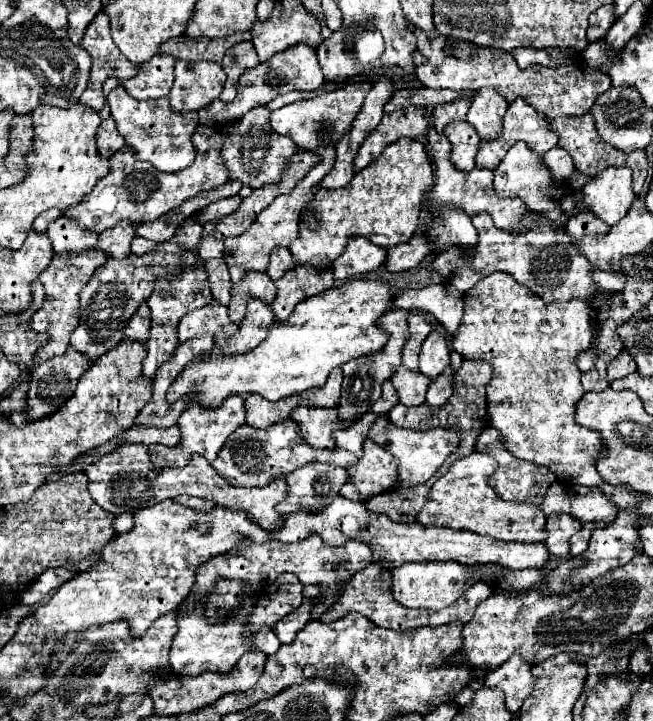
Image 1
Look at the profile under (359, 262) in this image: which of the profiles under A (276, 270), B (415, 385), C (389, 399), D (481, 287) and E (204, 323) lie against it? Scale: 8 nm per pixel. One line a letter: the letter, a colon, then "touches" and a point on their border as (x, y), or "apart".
A: apart
B: apart
C: apart
D: apart
E: apart

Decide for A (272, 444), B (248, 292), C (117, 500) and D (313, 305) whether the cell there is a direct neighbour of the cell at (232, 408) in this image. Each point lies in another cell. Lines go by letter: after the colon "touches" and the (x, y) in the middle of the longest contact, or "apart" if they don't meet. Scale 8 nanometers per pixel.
A: touches (226, 440)
B: apart
C: touches (188, 461)
D: touches (217, 405)

